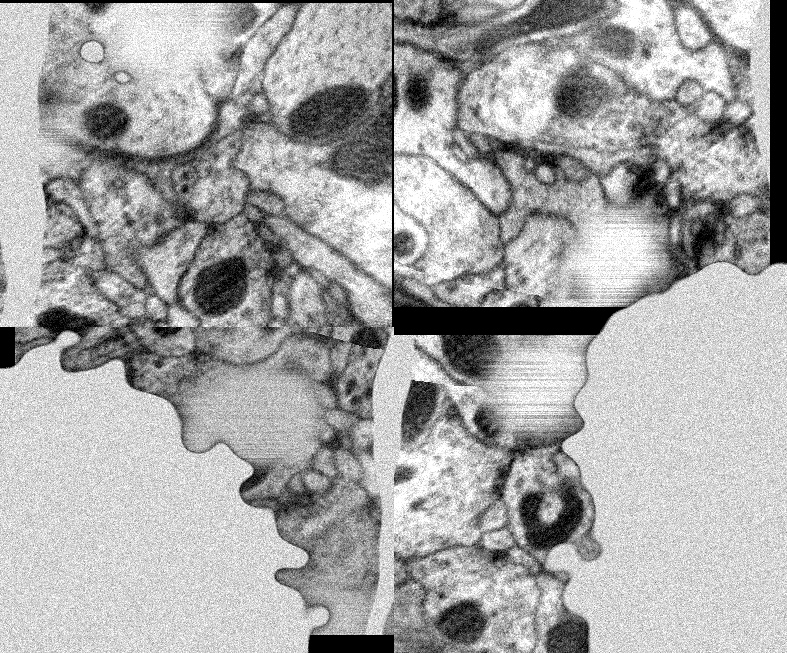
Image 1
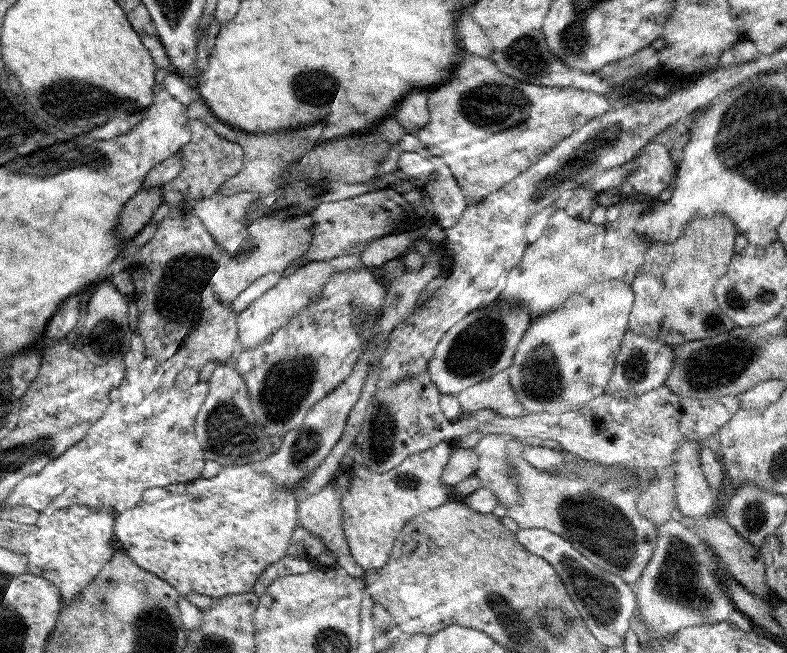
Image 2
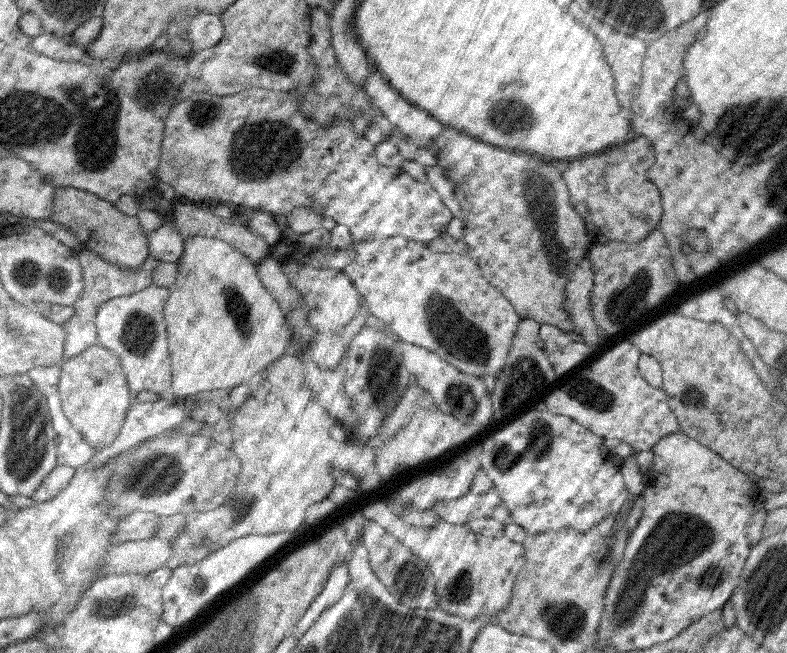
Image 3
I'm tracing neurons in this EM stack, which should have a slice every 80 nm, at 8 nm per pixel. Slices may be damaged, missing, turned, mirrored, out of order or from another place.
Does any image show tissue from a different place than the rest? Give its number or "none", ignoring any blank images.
none

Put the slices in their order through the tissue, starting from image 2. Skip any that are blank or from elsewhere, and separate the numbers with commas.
2, 1, 3

